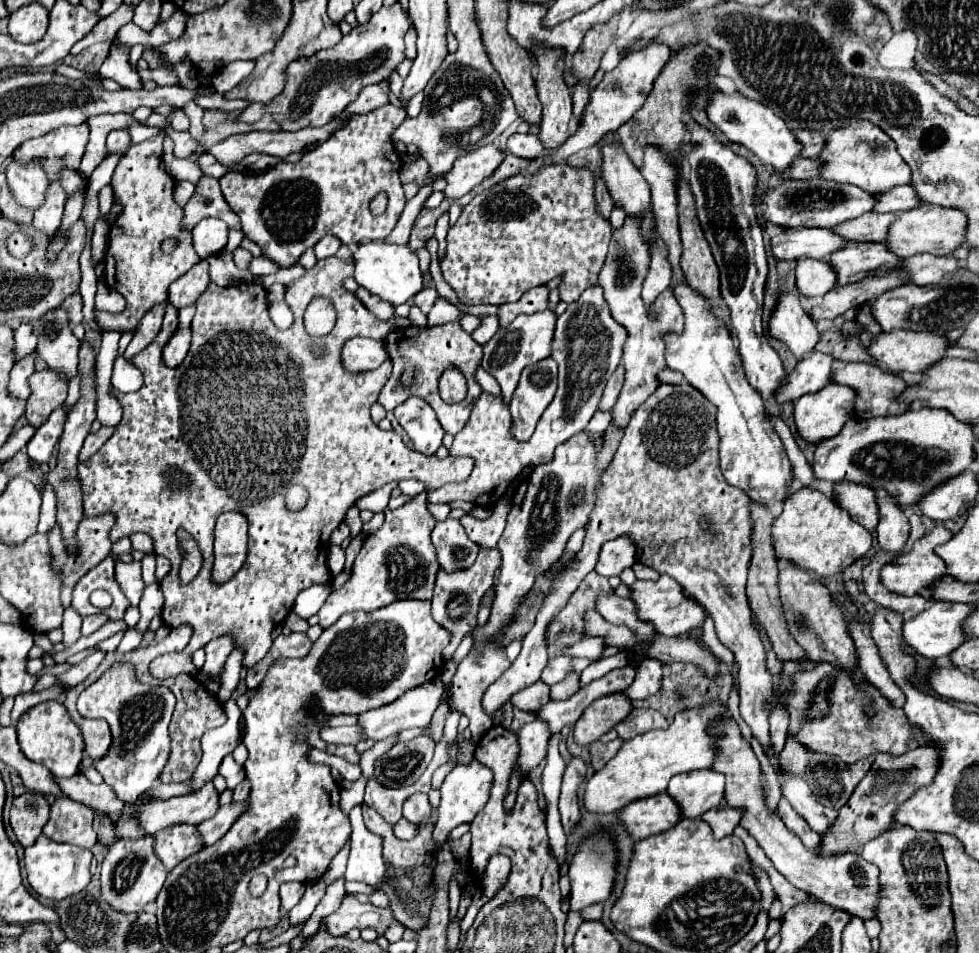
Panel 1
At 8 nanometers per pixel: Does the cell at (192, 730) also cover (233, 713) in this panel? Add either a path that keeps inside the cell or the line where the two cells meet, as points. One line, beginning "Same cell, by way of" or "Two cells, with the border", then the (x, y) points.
Two cells, with the border (190, 781), (193, 772), (195, 772), (201, 761), (201, 738), (203, 734), (207, 730), (221, 727), (227, 721), (224, 707)

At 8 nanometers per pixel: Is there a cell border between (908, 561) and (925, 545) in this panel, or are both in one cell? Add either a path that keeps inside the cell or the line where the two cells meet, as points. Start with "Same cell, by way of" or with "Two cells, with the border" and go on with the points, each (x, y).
Same cell, by way of (917, 554)

